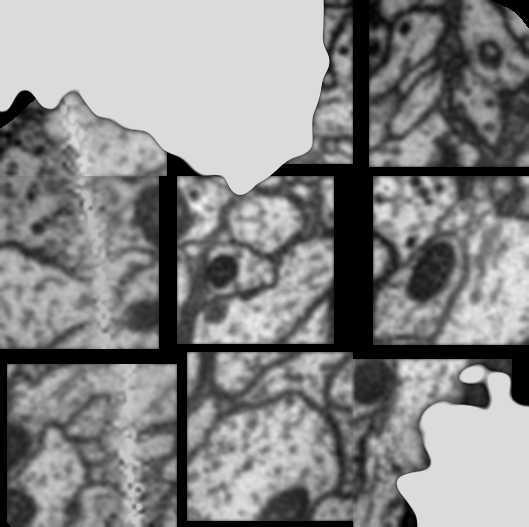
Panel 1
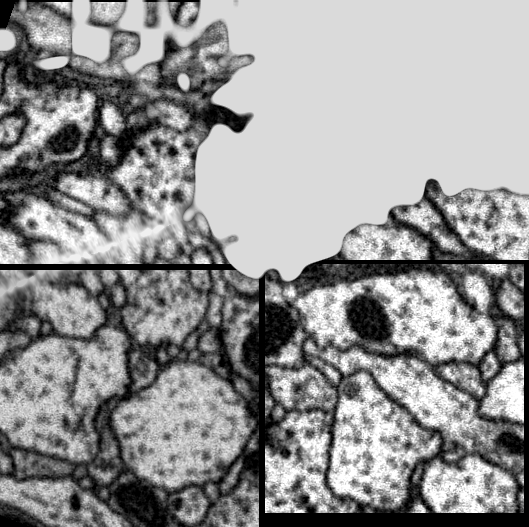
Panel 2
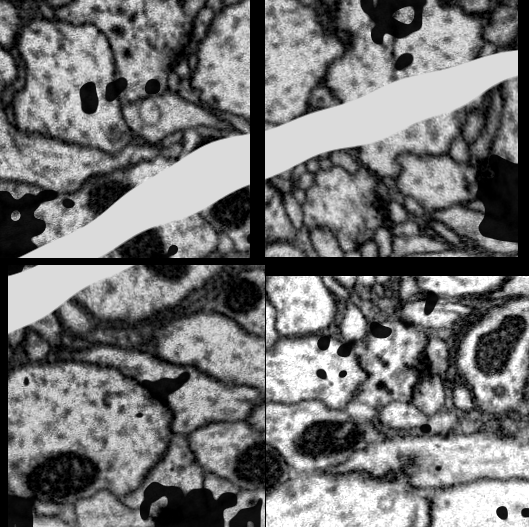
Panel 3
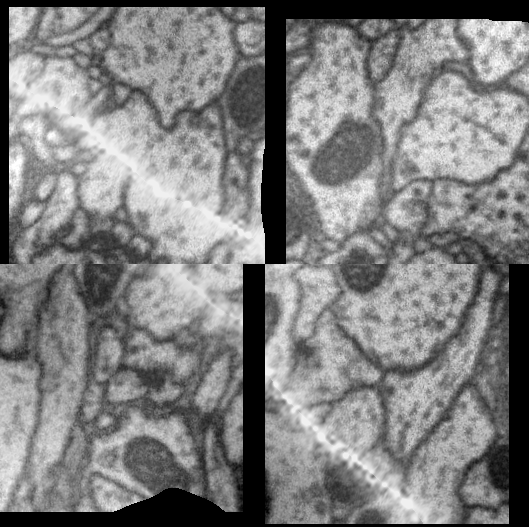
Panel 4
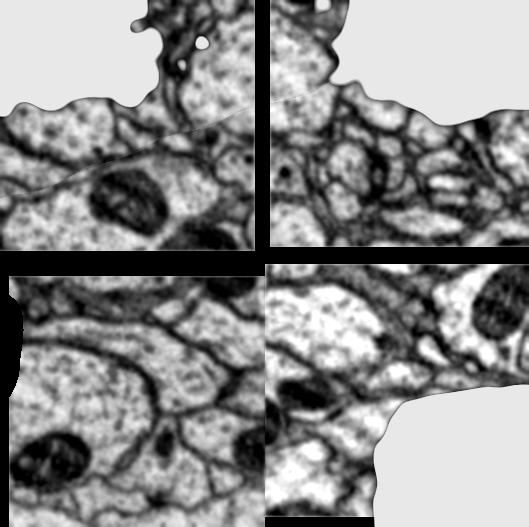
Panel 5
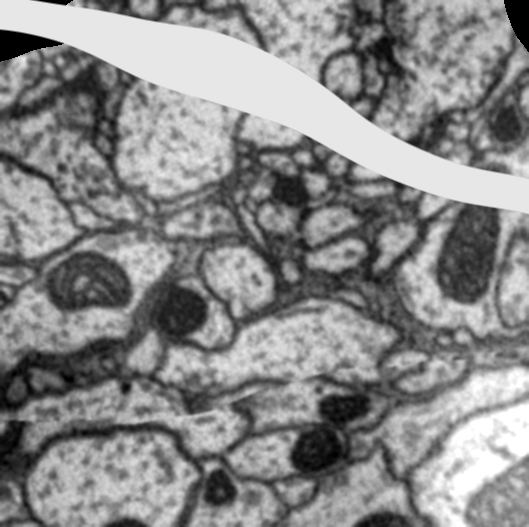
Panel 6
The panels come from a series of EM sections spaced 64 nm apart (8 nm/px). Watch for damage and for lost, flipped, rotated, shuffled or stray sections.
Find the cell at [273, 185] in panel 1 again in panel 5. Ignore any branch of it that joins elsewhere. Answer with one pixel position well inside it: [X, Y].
[346, 206]

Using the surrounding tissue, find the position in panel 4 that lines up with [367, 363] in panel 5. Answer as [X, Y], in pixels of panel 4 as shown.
[124, 323]

